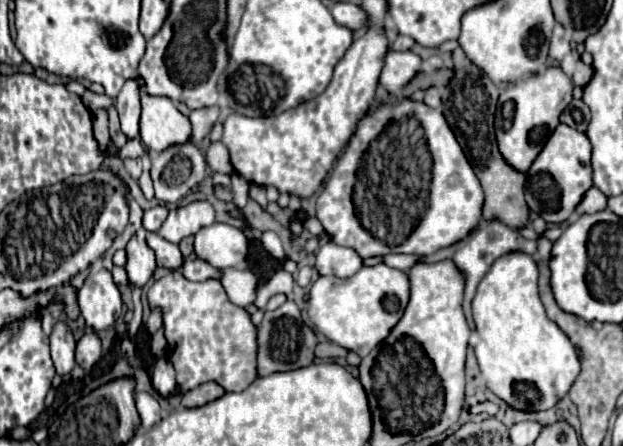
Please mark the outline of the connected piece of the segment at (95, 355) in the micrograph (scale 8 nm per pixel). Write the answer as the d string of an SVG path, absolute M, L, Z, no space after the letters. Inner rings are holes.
M85 332L75 348L75 360L83 370L91 370L93 364L101 358L101 340L95 332Z

